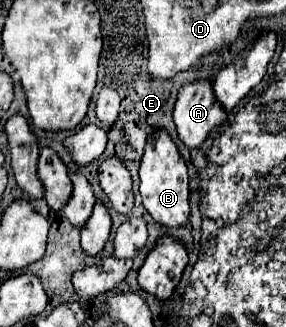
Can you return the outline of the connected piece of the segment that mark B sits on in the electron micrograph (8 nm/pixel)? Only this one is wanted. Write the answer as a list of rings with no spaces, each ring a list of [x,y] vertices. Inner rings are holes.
[[[155,129],[147,137],[145,153],[141,159],[139,167],[139,177],[141,177],[141,197],[143,205],[149,211],[149,215],[161,225],[175,229],[183,227],[189,221],[189,185],[187,185],[187,165],[177,149],[177,145],[171,141],[169,133],[165,129]]]

